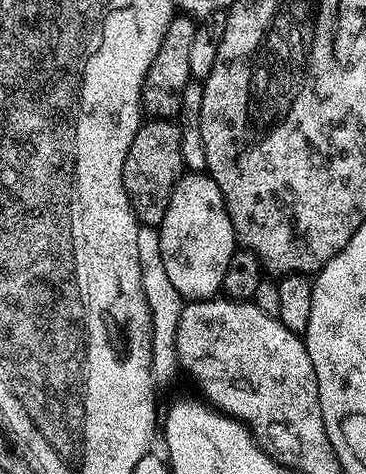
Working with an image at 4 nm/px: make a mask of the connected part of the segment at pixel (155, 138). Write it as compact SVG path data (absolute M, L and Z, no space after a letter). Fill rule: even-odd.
M171 119L144 120L137 135L133 135L133 143L129 143L129 155L125 155L123 168L125 191L142 224L158 227L163 222L175 184L182 179L184 172L182 128Z

